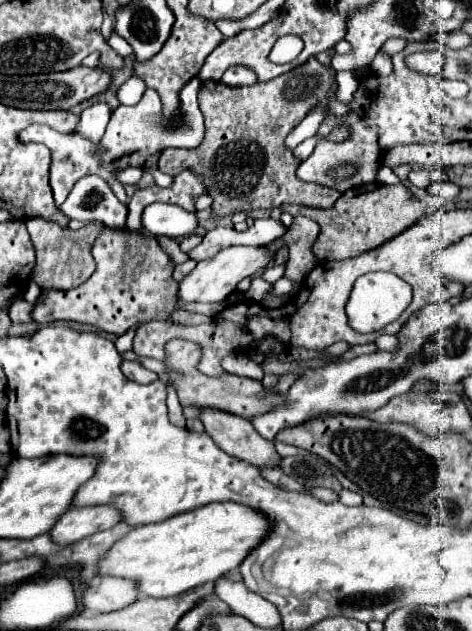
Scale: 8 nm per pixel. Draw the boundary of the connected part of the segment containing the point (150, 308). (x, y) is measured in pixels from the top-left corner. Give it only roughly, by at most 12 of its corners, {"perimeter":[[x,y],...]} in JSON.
{"perimeter":[[105,228],[97,270],[45,290],[35,322],[121,336],[169,318],[179,286],[151,234]]}

